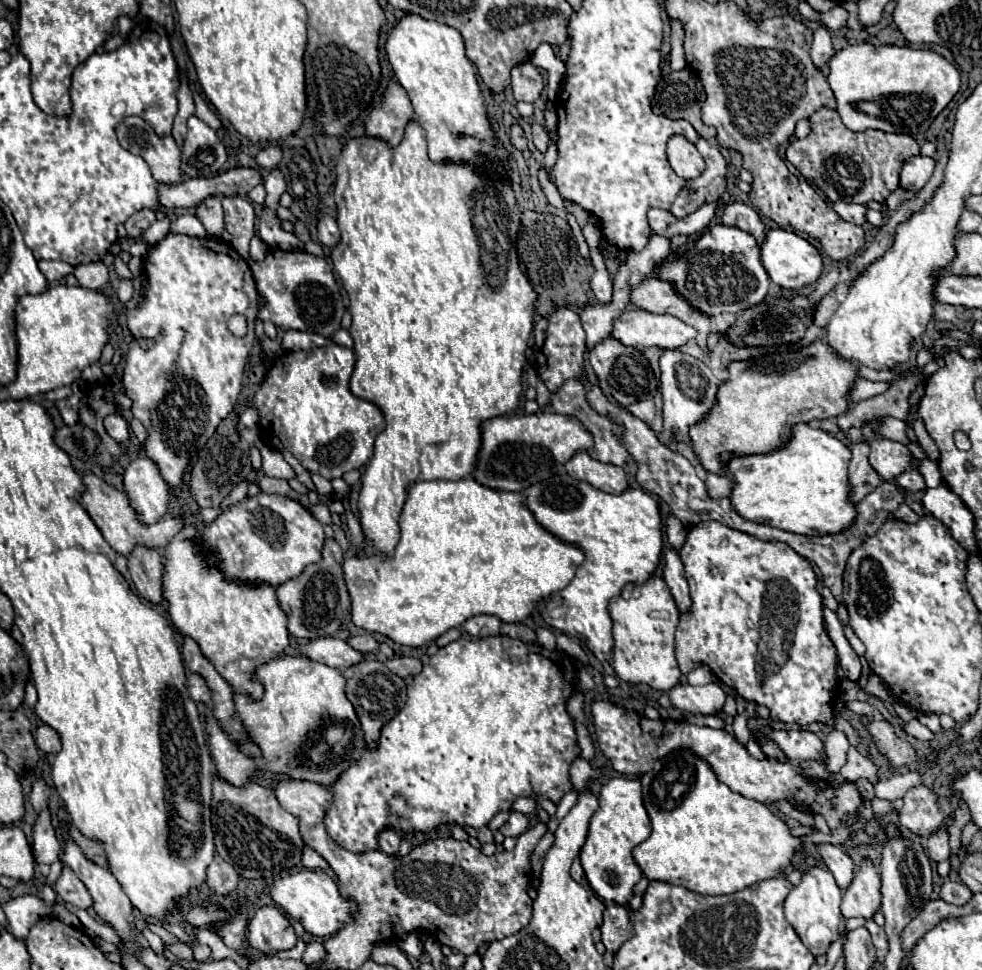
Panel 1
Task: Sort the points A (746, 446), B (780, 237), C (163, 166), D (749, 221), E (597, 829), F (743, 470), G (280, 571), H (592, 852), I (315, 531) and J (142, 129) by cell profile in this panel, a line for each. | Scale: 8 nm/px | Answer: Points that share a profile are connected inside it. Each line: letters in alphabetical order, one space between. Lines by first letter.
A
B
C J
D
E H
F
G I

